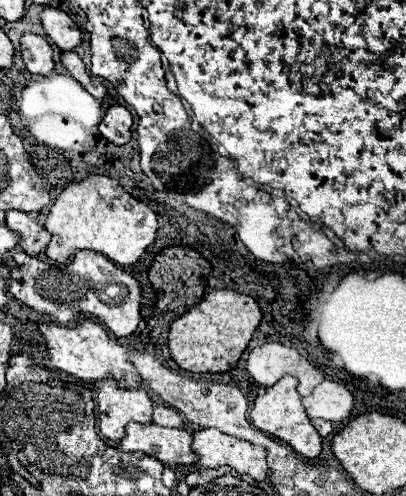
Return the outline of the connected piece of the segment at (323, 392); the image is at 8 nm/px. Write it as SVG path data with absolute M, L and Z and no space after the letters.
M333 380L321 382L311 396L303 398L303 406L309 418L323 418L327 422L343 422L353 408L351 392Z

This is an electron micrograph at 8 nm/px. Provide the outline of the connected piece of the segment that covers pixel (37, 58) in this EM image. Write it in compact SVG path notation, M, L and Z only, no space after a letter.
M23 34L21 36L21 58L25 70L31 74L47 76L53 72L53 50L51 46L37 34Z

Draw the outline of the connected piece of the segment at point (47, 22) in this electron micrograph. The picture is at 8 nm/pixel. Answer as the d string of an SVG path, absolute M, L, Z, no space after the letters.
M45 6L39 18L47 36L59 46L59 50L75 50L75 46L81 44L81 30L67 12L53 6Z

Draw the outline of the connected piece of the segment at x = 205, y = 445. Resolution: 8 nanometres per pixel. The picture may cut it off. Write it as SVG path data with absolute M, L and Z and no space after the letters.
M201 428L193 432L191 450L197 454L197 462L189 468L219 468L229 466L237 474L247 474L253 480L267 480L265 450L245 440L217 432L215 428Z

